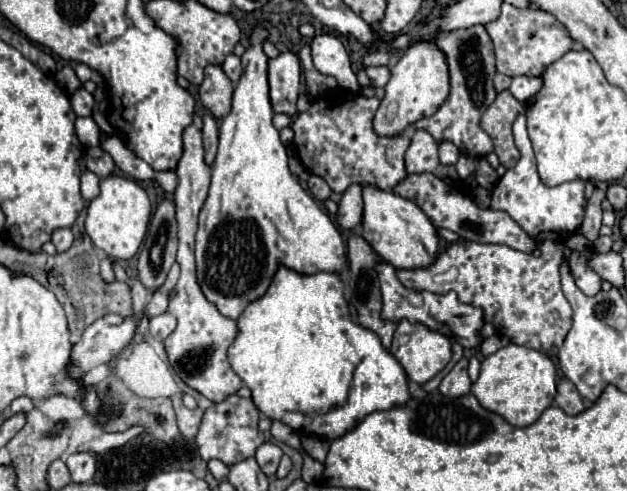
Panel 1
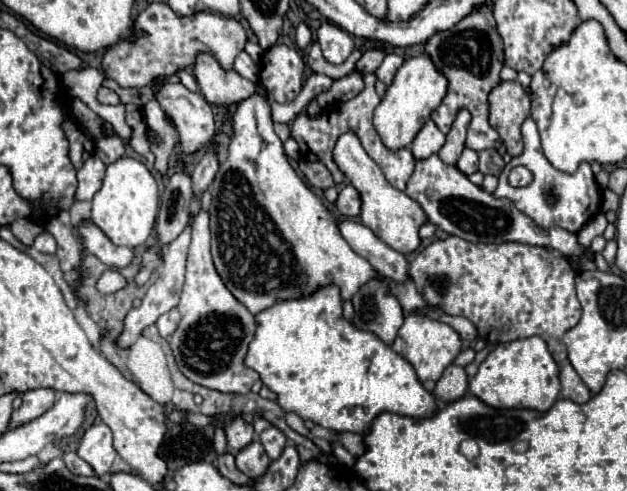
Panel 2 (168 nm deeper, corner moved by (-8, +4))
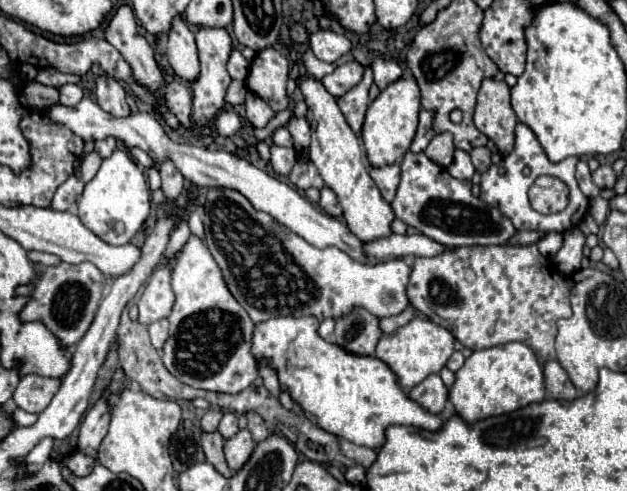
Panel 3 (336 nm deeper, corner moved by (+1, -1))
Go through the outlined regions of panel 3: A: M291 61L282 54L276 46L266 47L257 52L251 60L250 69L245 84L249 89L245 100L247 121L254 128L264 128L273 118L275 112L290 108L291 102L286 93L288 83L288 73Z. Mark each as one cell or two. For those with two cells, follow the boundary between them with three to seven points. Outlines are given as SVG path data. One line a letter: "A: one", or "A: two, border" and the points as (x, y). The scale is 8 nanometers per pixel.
A: two, border (249, 92), (255, 93), (274, 112)

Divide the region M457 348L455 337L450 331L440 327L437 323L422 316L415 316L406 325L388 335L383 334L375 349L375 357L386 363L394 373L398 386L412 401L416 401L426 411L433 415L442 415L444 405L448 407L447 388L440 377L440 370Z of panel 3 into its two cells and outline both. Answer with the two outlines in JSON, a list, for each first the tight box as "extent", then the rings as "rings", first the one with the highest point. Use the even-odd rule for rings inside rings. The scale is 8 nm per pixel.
[{"extent":[375,316,457,392],"rings":[[[415,316],[406,325],[388,335],[383,334],[375,349],[375,357],[394,373],[398,386],[405,392],[433,374],[440,374],[457,348],[450,331],[422,316]]]},{"extent":[407,374,449,415],"rings":[[[440,374],[426,377],[416,387],[412,387],[407,392],[412,401],[416,401],[418,405],[421,405],[423,409],[433,413],[433,415],[442,415],[444,405],[448,407],[448,393],[449,388],[442,382]]]}]

